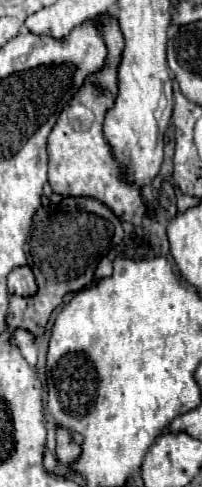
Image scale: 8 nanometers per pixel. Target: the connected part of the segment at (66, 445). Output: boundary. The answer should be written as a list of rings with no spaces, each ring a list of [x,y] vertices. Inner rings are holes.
[[[57,426],[57,460],[61,464],[71,464],[81,456],[81,446],[73,442],[71,432],[63,426]]]

